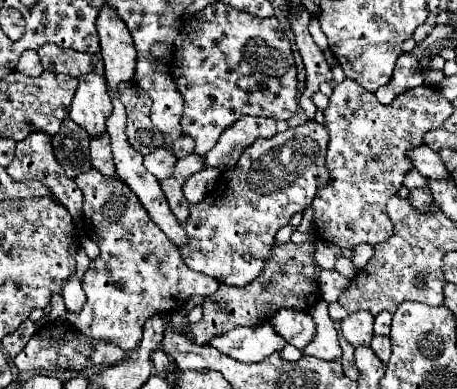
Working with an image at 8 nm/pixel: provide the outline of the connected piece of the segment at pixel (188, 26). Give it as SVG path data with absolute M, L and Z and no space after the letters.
M209 3L185 23L173 49L173 79L185 99L181 127L193 135L197 155L211 151L225 127L243 115L289 121L297 111L297 65L277 17L257 19L227 3Z

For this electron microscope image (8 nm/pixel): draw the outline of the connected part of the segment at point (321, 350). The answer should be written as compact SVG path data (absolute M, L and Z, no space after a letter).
M319 299L313 309L309 309L315 325L317 325L317 335L311 339L311 343L303 349L305 355L313 355L323 361L337 361L341 359L341 347L337 341L337 331L333 321L329 319L327 313L327 301Z

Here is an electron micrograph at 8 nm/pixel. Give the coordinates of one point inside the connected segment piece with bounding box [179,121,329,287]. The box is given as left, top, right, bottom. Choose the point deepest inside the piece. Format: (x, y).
(231, 232)

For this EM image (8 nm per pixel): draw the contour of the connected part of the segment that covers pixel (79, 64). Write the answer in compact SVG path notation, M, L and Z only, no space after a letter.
M45 45L37 53L41 57L43 69L47 69L51 73L71 75L71 77L81 77L81 75L91 73L99 61L97 55L77 53L77 51L57 47L57 45Z

